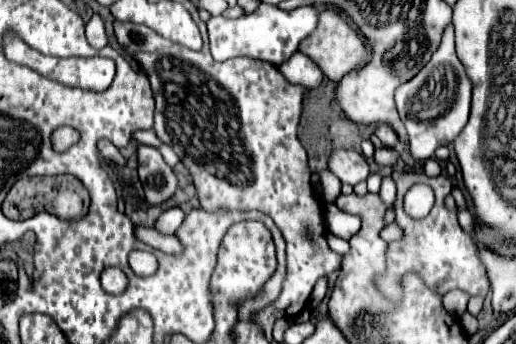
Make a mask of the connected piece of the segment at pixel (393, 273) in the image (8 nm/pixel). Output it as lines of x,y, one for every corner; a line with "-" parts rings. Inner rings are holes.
393,173
393,179
397,181
397,199
395,199
395,213
397,213
397,223
403,229
403,239
389,243
387,249
387,271
382,277
375,280
380,291
393,302
398,298
394,295
394,289
398,285
399,279
407,271
417,271
423,275
425,283
437,291
439,295
445,295
451,289
461,289
467,291
469,295
481,295
485,297
489,291
489,277
483,261
479,259
479,249
473,241
471,235
467,235
457,221
457,209
447,209
445,207
445,197
451,193
451,183
445,175
437,177
427,177
423,173
-
415,183
425,183
435,191
435,205
431,213
425,219
411,219
405,209
403,209
403,197
413,187

